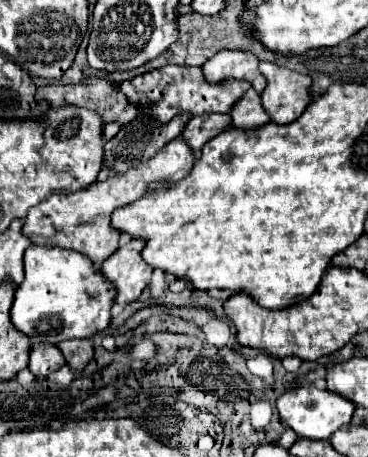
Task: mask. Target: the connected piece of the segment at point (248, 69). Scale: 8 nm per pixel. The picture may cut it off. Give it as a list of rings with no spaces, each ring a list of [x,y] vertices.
[[[218,51],[206,65],[202,65],[204,75],[208,81],[222,81],[222,79],[244,79],[250,81],[252,87],[262,93],[266,87],[266,77],[258,73],[258,59],[250,51]]]

